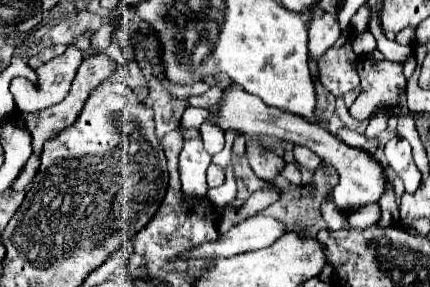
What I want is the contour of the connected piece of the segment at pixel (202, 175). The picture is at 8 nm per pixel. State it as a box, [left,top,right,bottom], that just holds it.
[176,119,210,199]

